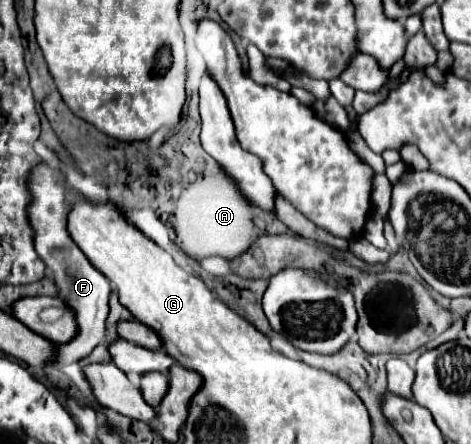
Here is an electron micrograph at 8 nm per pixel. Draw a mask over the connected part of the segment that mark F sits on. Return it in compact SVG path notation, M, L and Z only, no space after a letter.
M38 164L32 174L30 174L30 190L32 190L32 204L28 206L30 214L30 224L36 232L34 244L38 256L46 262L48 272L54 276L58 288L60 288L60 298L70 304L70 308L76 312L78 320L78 334L74 340L66 344L58 344L56 352L56 366L66 366L70 362L78 362L84 356L88 356L102 340L106 334L106 316L108 316L108 296L110 296L110 284L102 272L98 272L90 260L84 256L82 250L74 244L66 230L66 216L72 208L72 190L66 186L58 184L58 174L48 166L48 164Z

